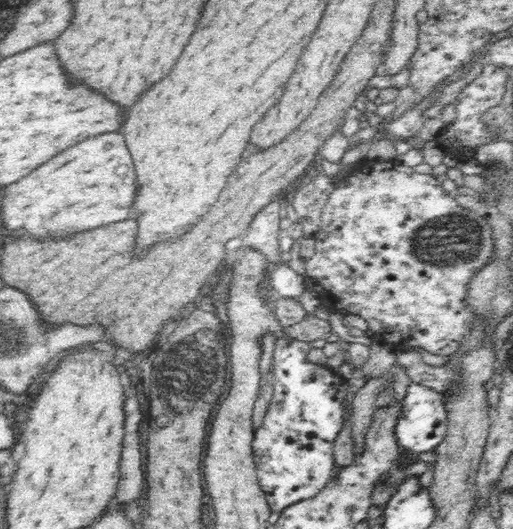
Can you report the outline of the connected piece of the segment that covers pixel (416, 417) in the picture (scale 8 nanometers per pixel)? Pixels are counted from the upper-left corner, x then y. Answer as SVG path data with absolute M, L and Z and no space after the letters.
M411 382L402 401L401 412L398 416L394 433L400 452L410 452L414 459L402 463L399 468L402 469L417 462L420 453L433 451L444 439L446 432L447 411L445 410L445 403L442 401L442 395L439 395L432 388Z

